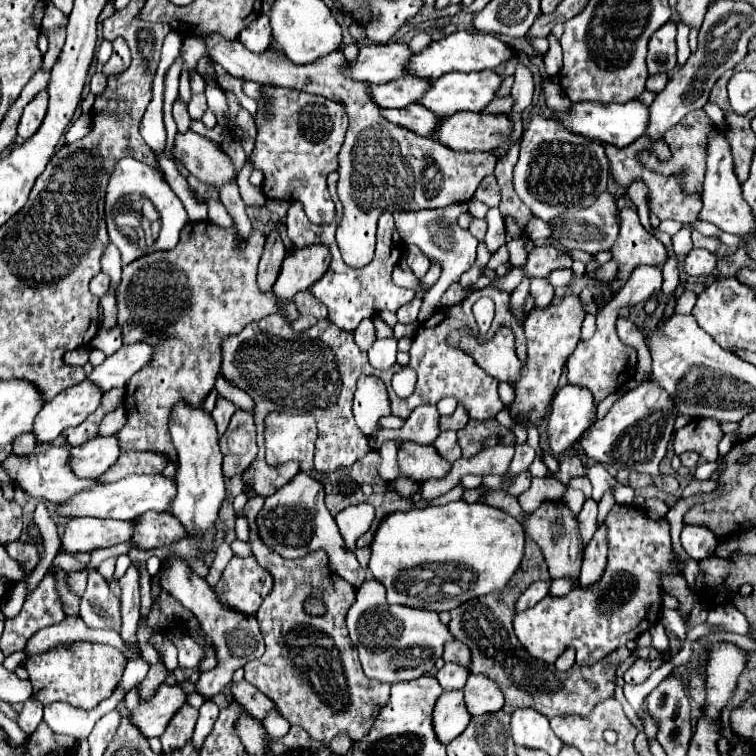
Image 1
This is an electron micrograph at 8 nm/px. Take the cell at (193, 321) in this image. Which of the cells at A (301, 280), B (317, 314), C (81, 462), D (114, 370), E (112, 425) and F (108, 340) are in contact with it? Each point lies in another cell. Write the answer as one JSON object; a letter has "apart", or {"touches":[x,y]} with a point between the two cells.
{"A":{"touches":[278,297]},"B":{"touches":[297,309]},"C":{"touches":[117,443]},"D":{"touches":[148,359]},"E":{"touches":[124,420]},"F":{"touches":[120,333]}}

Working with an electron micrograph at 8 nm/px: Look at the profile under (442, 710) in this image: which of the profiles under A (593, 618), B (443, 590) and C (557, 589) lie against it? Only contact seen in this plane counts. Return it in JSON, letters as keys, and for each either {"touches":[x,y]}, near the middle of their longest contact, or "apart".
{"A":"apart","B":"apart","C":"apart"}

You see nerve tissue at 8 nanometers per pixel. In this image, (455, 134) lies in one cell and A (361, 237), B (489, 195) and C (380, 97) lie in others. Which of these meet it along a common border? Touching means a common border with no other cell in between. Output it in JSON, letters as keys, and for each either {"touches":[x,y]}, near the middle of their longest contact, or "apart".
{"A":{"touches":[457,150]},"B":"apart","C":"apart"}

